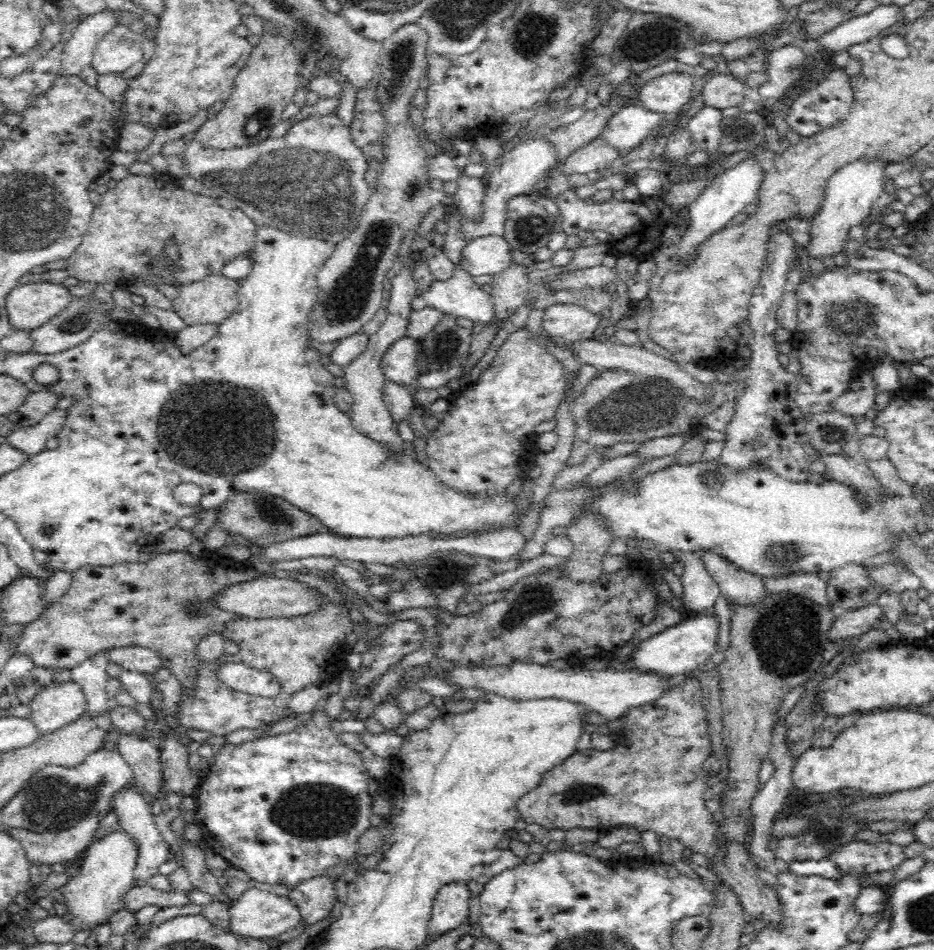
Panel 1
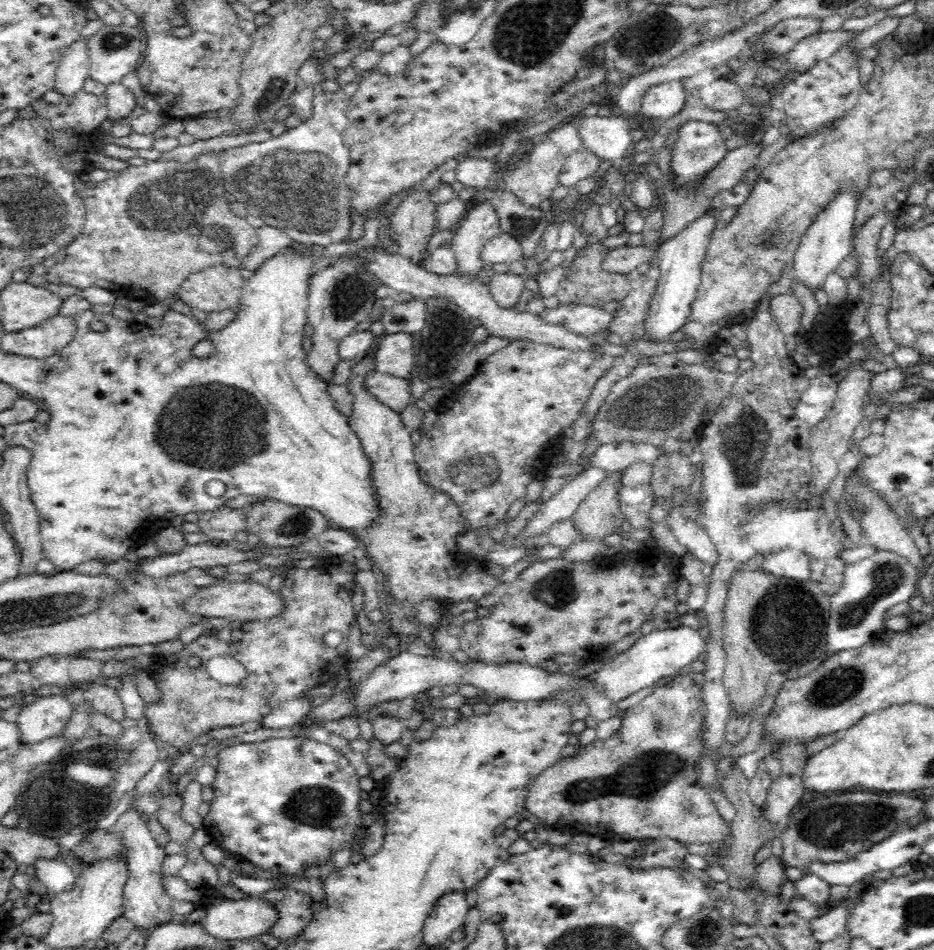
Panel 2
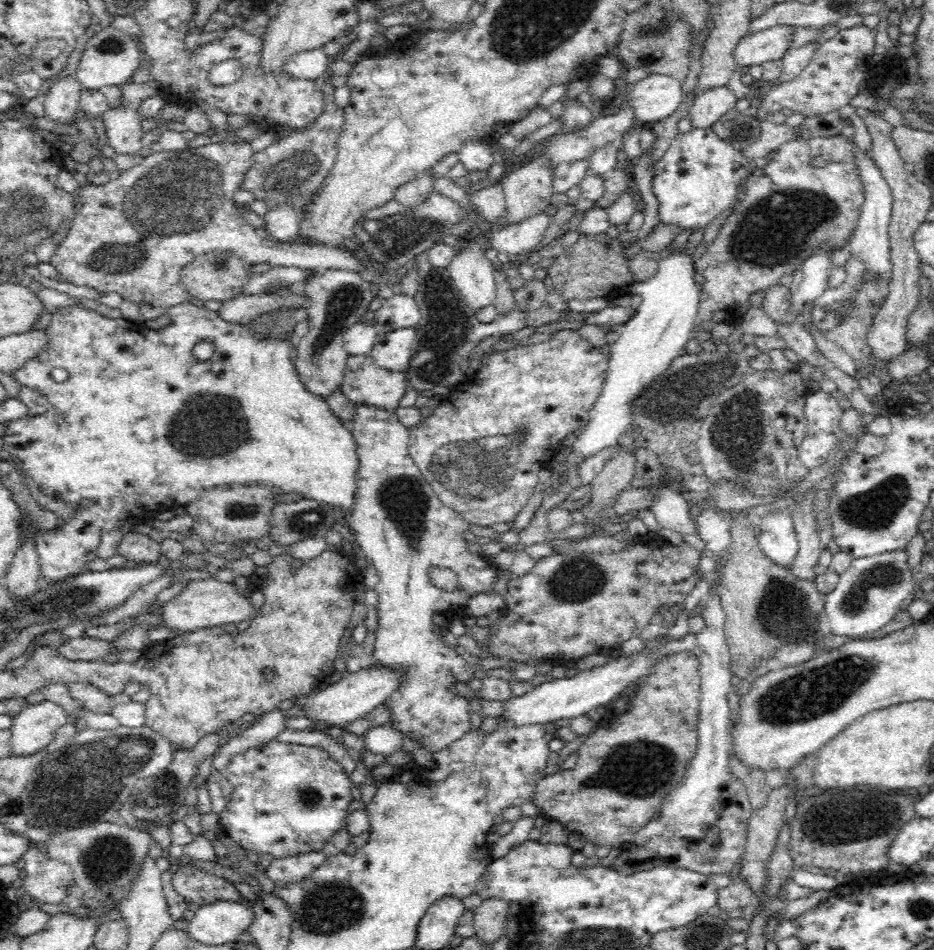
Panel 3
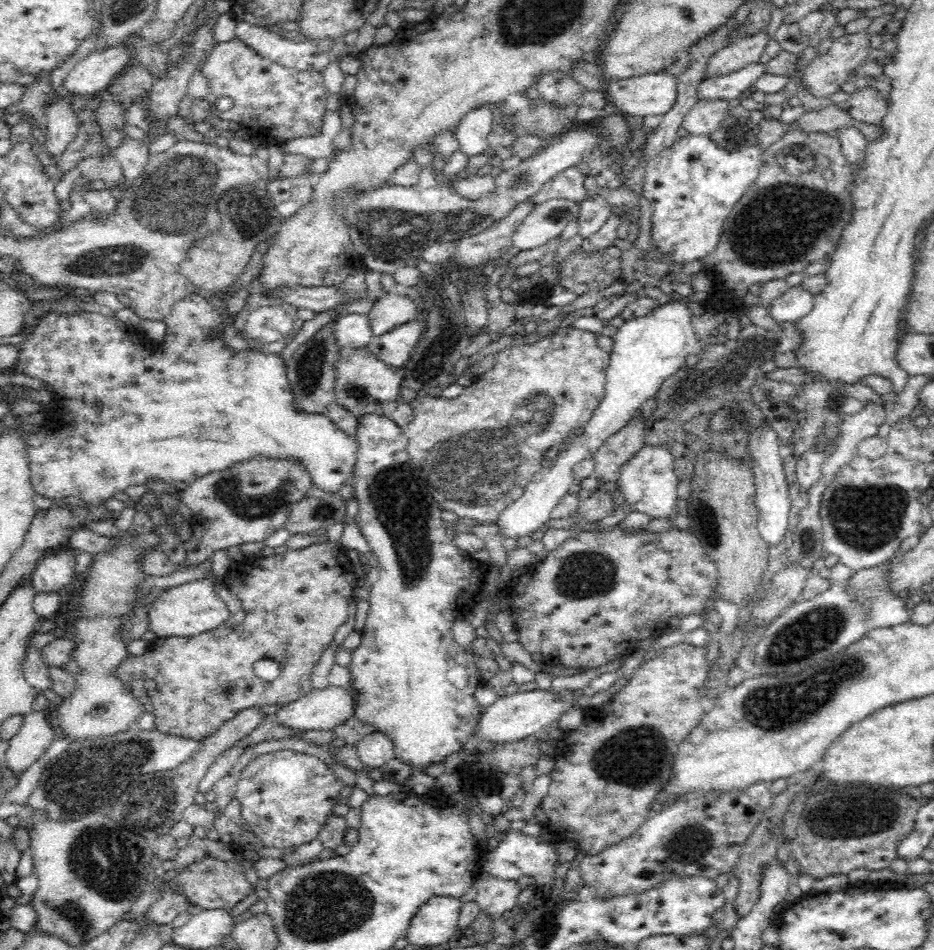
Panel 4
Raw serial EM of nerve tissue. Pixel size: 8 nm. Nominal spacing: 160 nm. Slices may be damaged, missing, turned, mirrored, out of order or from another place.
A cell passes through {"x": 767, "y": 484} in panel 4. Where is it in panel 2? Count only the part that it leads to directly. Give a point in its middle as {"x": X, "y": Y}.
{"x": 791, "y": 564}

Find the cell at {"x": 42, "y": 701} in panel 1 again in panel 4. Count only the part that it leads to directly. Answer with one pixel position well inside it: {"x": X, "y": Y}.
{"x": 36, "y": 735}

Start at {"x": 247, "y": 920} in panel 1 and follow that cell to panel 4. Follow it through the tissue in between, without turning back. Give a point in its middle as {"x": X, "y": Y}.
{"x": 209, "y": 928}

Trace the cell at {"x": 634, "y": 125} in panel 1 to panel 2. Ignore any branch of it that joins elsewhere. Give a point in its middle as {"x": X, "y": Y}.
{"x": 609, "y": 137}

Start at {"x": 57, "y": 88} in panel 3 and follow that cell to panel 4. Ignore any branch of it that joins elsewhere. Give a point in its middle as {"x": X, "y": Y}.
{"x": 63, "y": 124}

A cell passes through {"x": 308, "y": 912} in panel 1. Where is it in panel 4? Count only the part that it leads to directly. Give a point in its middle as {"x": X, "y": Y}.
{"x": 258, "y": 937}

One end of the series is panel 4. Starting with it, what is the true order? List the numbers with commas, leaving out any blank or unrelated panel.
4, 3, 2, 1

